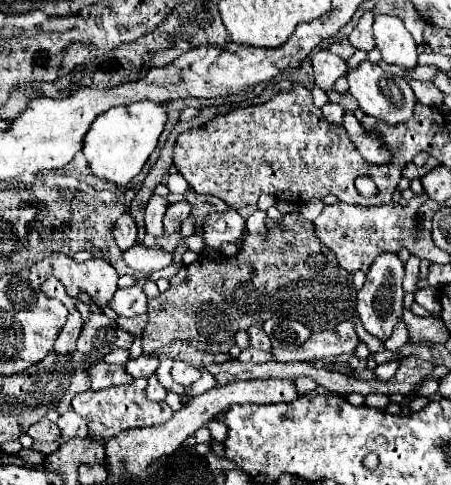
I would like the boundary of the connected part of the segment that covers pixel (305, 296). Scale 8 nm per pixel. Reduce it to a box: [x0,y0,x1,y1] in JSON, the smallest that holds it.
[142,213,356,353]

